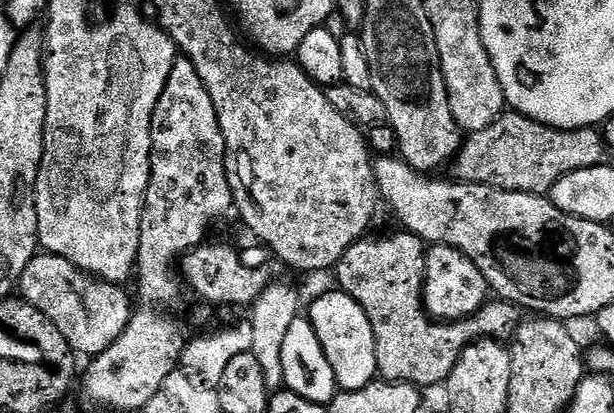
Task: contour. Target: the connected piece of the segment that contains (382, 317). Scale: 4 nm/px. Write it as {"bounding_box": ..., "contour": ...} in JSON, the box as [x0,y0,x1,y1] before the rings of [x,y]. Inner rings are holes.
{"bounding_box":[336,231,524,390],"contour":[[[397,231],[391,236],[370,234],[357,240],[336,266],[337,287],[348,293],[360,310],[368,314],[368,322],[372,322],[378,376],[392,382],[416,384],[419,389],[427,390],[449,378],[468,345],[478,340],[509,341],[524,316],[517,304],[494,298],[462,320],[439,322],[431,319],[422,295],[427,245],[411,232]]]}

